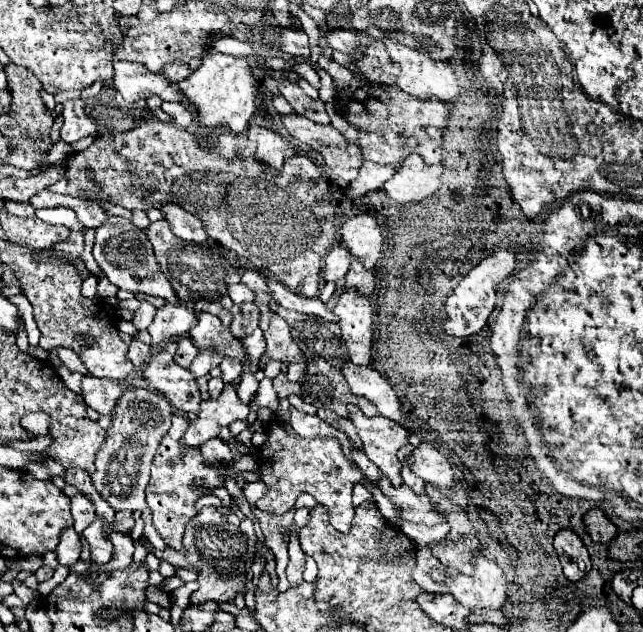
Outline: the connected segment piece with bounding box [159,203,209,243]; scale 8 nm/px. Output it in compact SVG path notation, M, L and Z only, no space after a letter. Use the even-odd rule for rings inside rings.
M163 203L159 209L165 217L165 221L169 223L171 231L181 237L183 241L193 241L193 243L207 243L209 235L203 229L203 223L193 217L191 213L187 213L183 207L175 205L175 203Z

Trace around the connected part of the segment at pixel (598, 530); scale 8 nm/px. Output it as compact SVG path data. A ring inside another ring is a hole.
M591 509L583 517L583 527L595 543L609 543L617 533L615 525L601 513L601 509Z

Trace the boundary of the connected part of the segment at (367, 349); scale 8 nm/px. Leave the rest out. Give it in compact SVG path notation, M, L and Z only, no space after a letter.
M355 289L345 291L333 313L341 327L343 341L347 343L349 359L353 365L371 365L373 345L373 311L369 297L359 295Z

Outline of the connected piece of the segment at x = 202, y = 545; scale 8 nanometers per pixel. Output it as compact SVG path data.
M203 507L203 511L187 523L181 551L175 551L175 549L159 551L145 541L139 541L139 545L143 545L157 559L165 559L175 567L197 567L199 569L197 583L201 587L199 591L193 593L193 605L199 605L203 601L233 601L237 593L237 585L247 583L245 579L245 553L247 553L245 535L241 533L239 527L227 523L227 517L221 515L215 507Z

